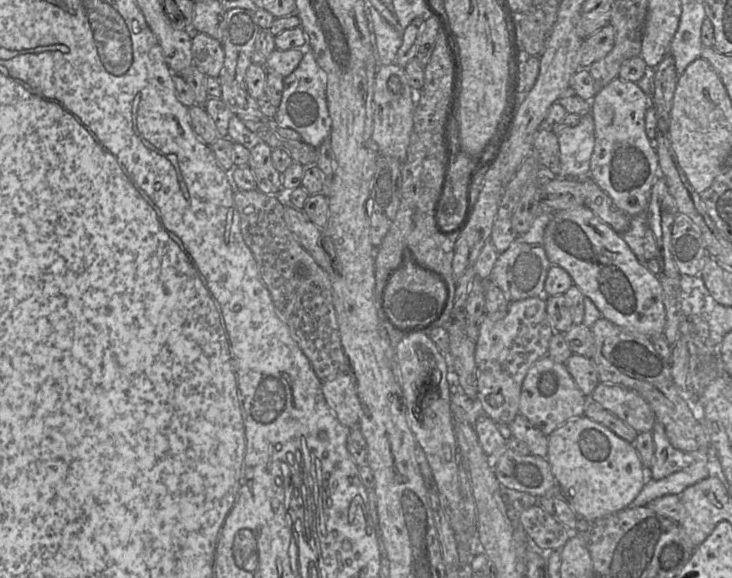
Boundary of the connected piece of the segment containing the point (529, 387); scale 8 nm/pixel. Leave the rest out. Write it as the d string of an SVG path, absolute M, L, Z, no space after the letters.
M544 355L529 368L521 387L519 413L546 436L575 417L584 415L586 397L577 387L565 364Z

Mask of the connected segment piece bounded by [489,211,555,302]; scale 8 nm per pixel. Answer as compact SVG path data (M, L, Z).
M540 212L530 229L518 235L508 249L498 255L489 280L501 289L509 302L543 296L548 269L552 265L544 248L544 232L553 214Z

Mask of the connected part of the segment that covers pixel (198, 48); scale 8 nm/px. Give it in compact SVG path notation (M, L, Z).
M193 32L191 39L193 65L206 76L218 78L224 67L224 49L221 43L199 32Z

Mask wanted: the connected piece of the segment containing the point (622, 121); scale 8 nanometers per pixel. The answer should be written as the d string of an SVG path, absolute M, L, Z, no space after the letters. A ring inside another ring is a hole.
M616 78L590 101L594 120L595 145L590 160L590 176L629 217L645 211L652 185L659 175L654 144L645 132L645 113L650 100L636 83Z

